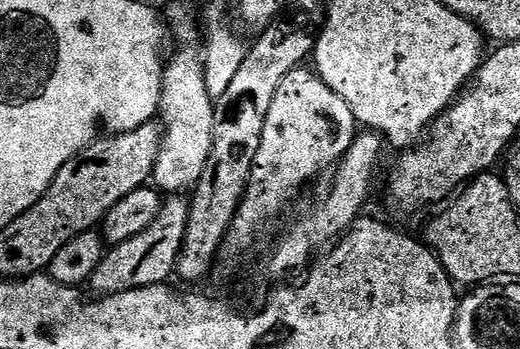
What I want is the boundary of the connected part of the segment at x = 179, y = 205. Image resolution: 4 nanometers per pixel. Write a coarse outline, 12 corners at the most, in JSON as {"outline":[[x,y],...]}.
{"outline":[[173,194],[143,234],[110,247],[88,287],[98,297],[166,283],[187,234]]}

